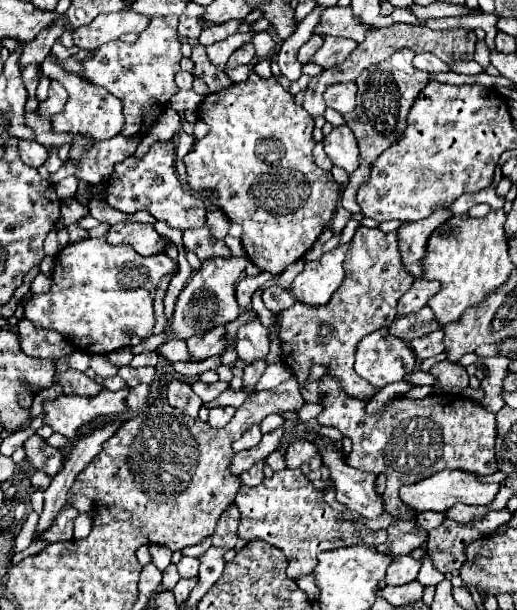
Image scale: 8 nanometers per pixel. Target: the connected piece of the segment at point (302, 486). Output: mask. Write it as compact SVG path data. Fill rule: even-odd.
M279 470L271 478L265 478L259 486L241 486L235 504L241 512L237 536L251 540L265 540L285 552L288 566L286 573L296 580L299 576L311 574L317 566L317 554L323 550L345 548L345 546L377 546L387 540L387 530L369 530L361 520L345 518L341 512L333 510L325 498L323 490L317 490L301 470Z

